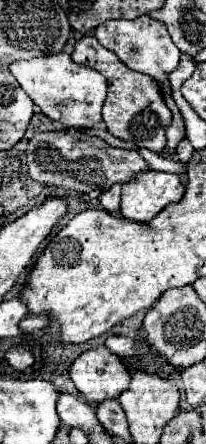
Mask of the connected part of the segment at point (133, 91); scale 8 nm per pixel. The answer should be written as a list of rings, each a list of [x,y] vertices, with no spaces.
[[[84,35],[74,45],[72,59],[100,71],[108,79],[108,97],[102,107],[102,119],[106,129],[124,141],[132,141],[138,147],[146,147],[154,153],[162,153],[166,147],[166,129],[172,123],[172,111],[166,107],[158,83],[142,73],[128,69],[110,49],[102,47],[94,35]]]

